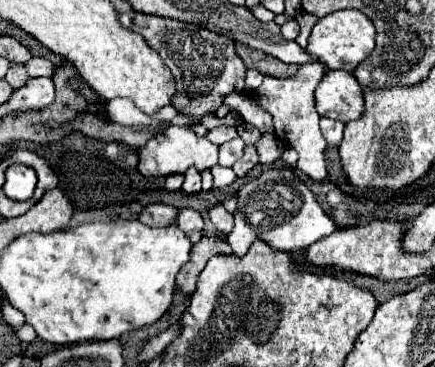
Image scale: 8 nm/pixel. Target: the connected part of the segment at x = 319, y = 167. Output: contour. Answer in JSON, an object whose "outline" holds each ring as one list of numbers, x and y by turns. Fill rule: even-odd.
{"outline":[[308,63,298,69,298,73,290,79,276,79,276,77,264,77,262,85,256,89,256,95,250,97,260,109,266,109,266,113,272,115,274,119,274,133,280,141,290,143,296,153,298,153,298,163,296,167,306,173,314,181,324,181,328,171,326,171,326,159,324,159,324,149,326,149,326,139,320,133,318,121,320,115,314,107,314,91,318,83,322,81,326,69,324,65,318,63]]}

